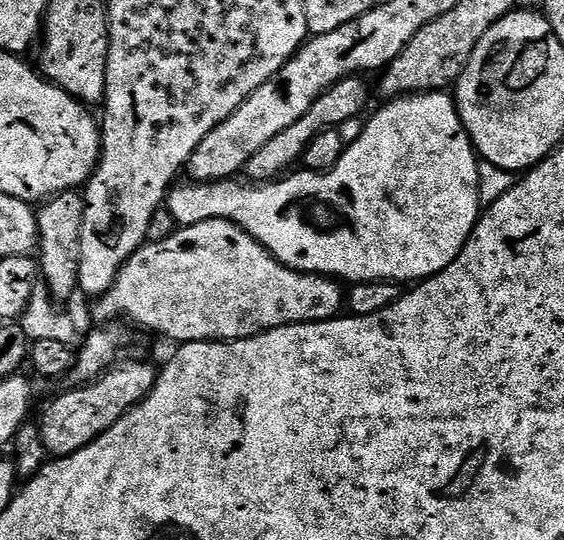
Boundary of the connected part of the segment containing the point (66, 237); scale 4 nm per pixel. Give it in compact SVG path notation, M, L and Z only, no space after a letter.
M77 191L51 196L37 209L38 244L36 263L40 280L55 302L70 300L78 292L80 278L80 226L84 226L85 199Z

